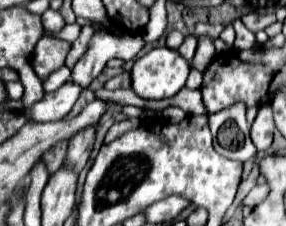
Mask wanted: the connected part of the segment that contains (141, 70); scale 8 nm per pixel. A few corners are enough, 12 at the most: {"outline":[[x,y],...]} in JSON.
{"outline":[[153,48],[131,68],[143,100],[175,96],[189,76],[177,52]]}

